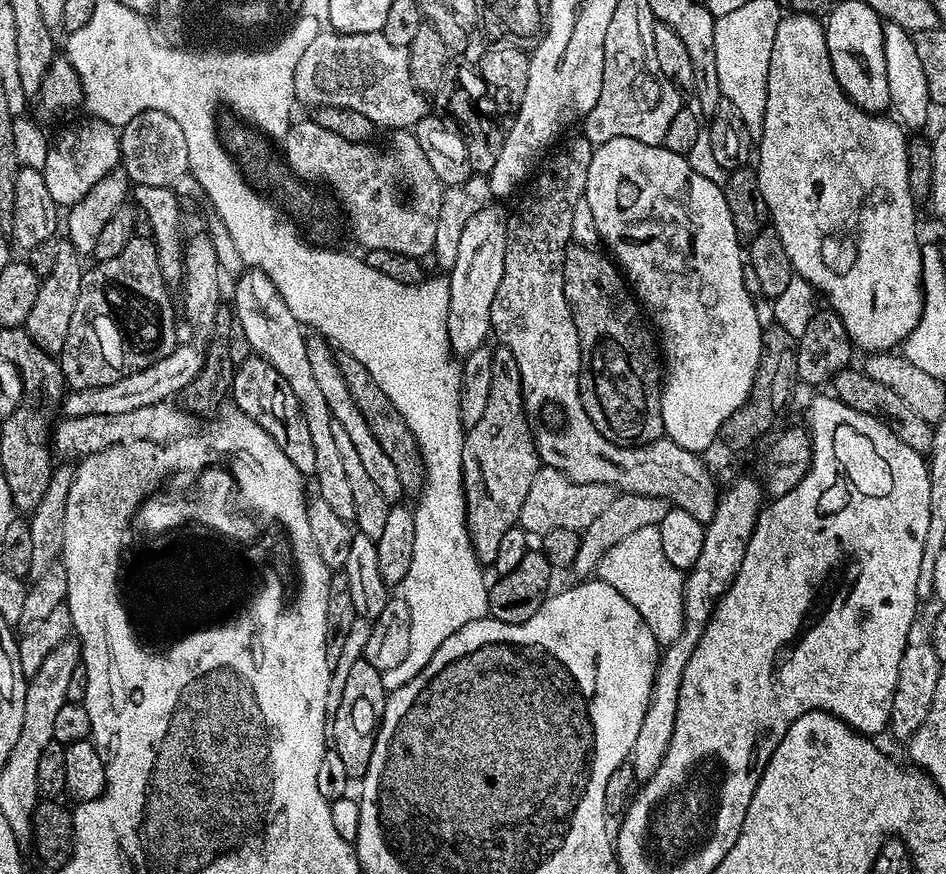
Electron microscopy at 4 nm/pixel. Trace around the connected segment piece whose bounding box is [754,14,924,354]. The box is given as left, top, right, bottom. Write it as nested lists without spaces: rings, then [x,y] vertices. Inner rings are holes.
[[[788,14],[783,17],[778,26],[778,34],[774,34],[774,50],[770,50],[770,70],[766,78],[766,118],[762,126],[762,134],[758,138],[758,159],[755,161],[758,190],[762,190],[762,198],[768,207],[771,227],[782,238],[782,246],[786,246],[786,254],[790,254],[792,271],[795,275],[811,282],[813,288],[828,295],[827,303],[833,312],[842,318],[842,324],[850,334],[853,345],[857,349],[865,348],[865,353],[877,351],[876,344],[876,284],[872,280],[847,280],[860,268],[860,259],[864,256],[864,244],[884,244],[884,344],[888,350],[896,350],[903,345],[904,339],[911,334],[924,309],[924,286],[922,278],[922,258],[920,246],[922,237],[916,233],[917,197],[910,190],[908,177],[908,142],[905,129],[895,119],[884,114],[873,114],[864,108],[859,108],[846,93],[834,76],[826,50],[826,34],[823,23],[812,14]]]

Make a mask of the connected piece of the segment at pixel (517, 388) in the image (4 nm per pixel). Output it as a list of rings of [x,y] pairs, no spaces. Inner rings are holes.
[[[503,346],[492,348],[494,358],[494,378],[490,381],[490,399],[486,401],[486,411],[482,418],[467,429],[462,446],[462,474],[464,475],[464,505],[468,511],[468,533],[472,539],[472,549],[481,565],[495,565],[498,558],[498,546],[506,530],[517,527],[522,510],[522,502],[526,502],[526,494],[530,491],[530,482],[534,482],[534,474],[542,467],[540,456],[536,453],[536,441],[532,435],[532,424],[524,411],[524,391],[520,385],[520,371],[514,354]]]

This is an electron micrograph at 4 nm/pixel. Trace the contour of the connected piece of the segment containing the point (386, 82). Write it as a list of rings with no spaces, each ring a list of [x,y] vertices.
[[[322,30],[294,70],[294,90],[297,101],[317,108],[345,108],[370,118],[377,129],[415,129],[416,123],[429,115],[429,97],[414,86],[408,69],[408,53],[398,46],[390,46],[383,32],[350,34]]]

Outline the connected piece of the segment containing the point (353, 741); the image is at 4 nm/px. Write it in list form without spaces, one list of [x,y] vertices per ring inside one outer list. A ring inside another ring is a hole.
[[[366,659],[356,661],[350,669],[338,712],[330,718],[330,744],[338,758],[342,758],[350,778],[363,778],[366,766],[370,766],[370,754],[374,754],[376,731],[380,729],[385,699],[386,680],[382,673],[374,670]]]

